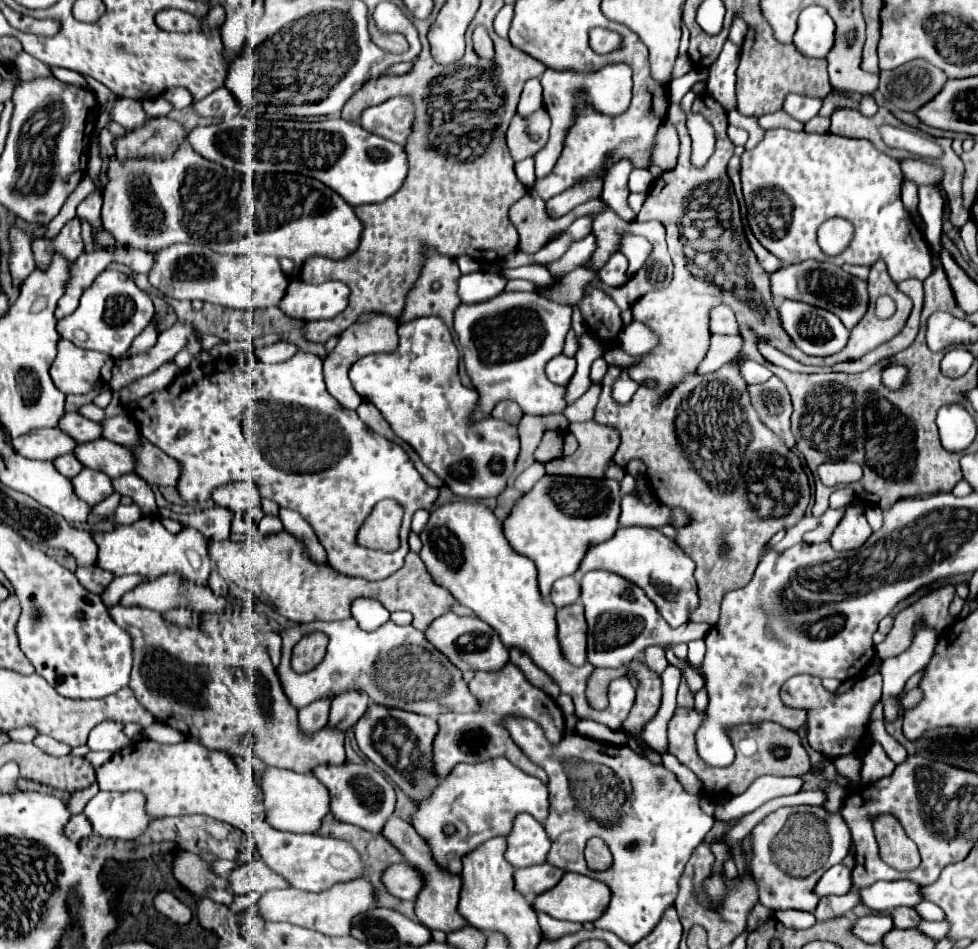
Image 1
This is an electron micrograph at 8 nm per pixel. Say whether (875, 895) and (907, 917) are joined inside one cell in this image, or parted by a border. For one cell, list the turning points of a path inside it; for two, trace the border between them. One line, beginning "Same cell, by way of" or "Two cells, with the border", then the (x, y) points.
Two cells, with the border (890, 913), (891, 911), (894, 911), (897, 907), (907, 906), (915, 908)

